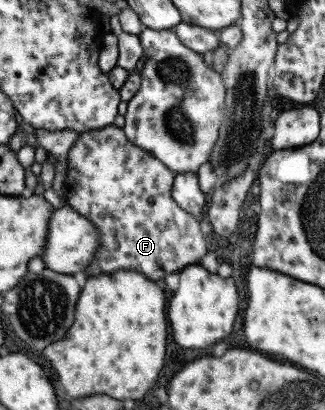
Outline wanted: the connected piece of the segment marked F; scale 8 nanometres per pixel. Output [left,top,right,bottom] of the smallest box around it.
[63,123,205,282]

